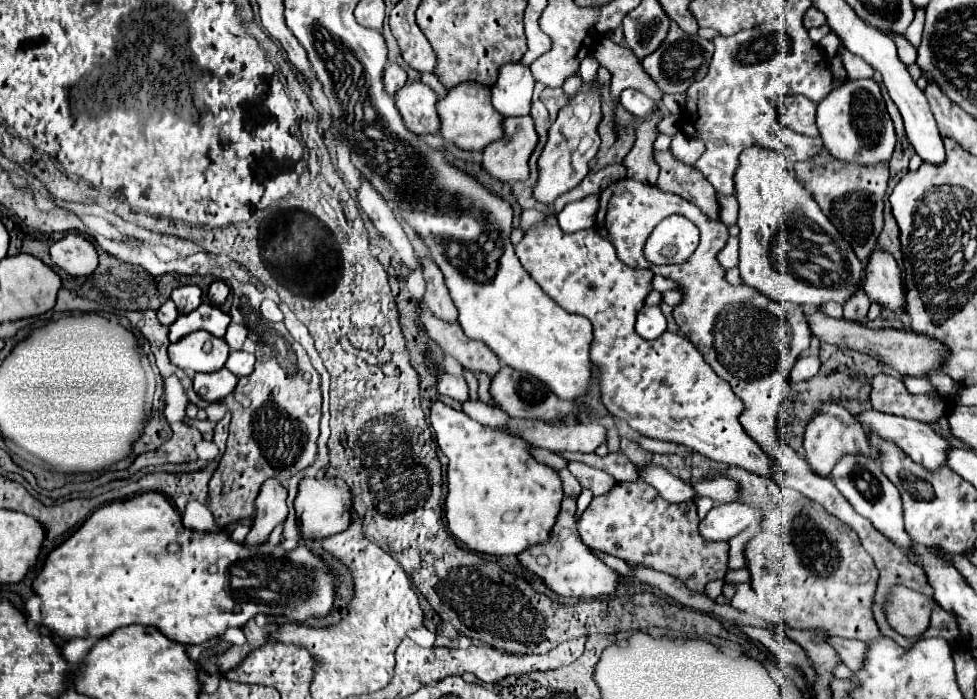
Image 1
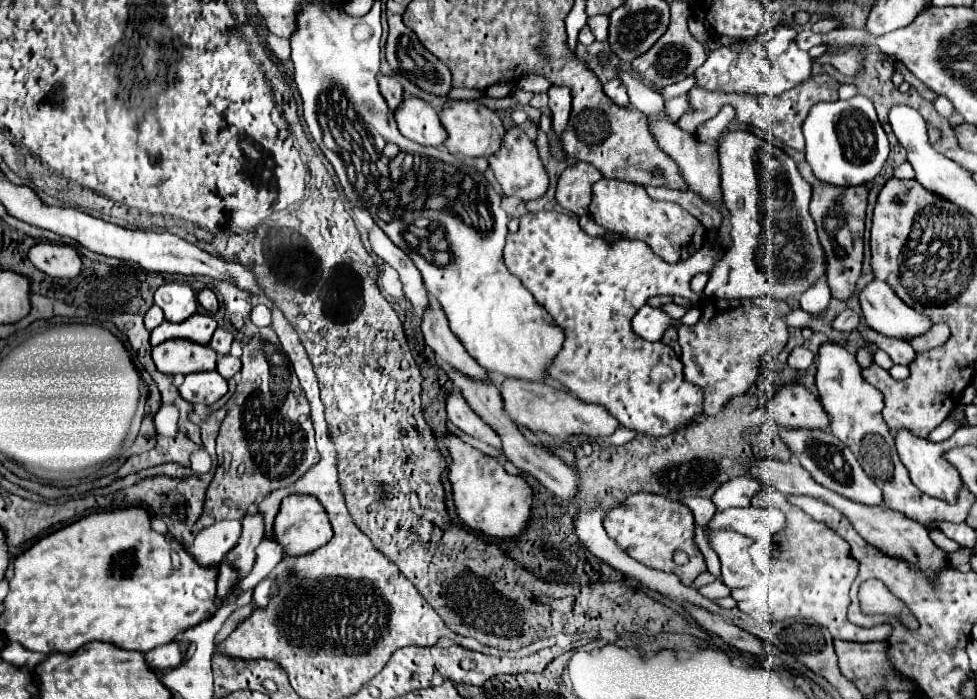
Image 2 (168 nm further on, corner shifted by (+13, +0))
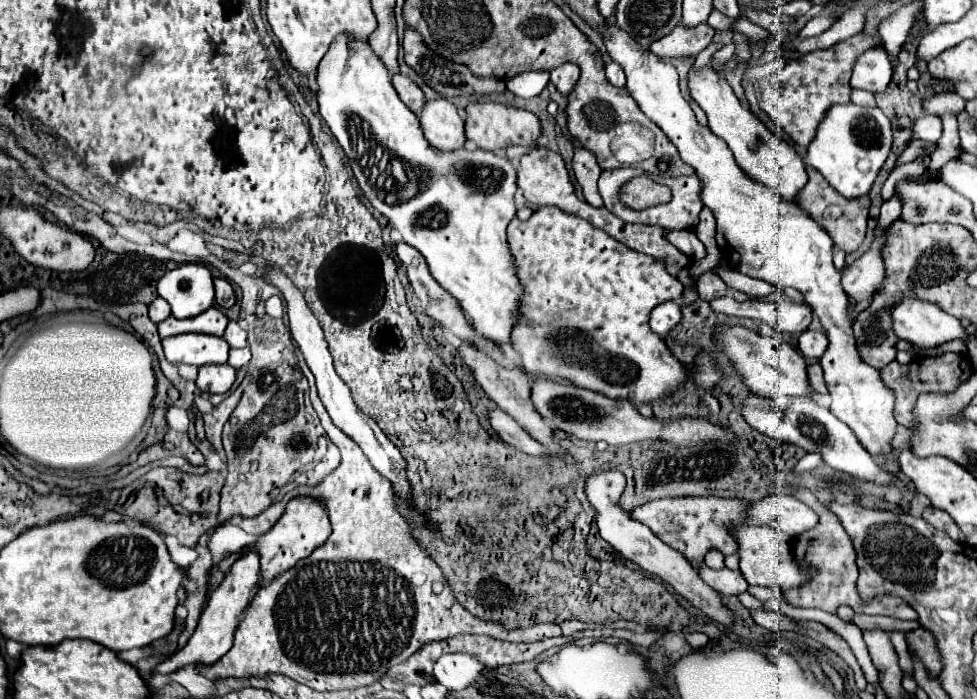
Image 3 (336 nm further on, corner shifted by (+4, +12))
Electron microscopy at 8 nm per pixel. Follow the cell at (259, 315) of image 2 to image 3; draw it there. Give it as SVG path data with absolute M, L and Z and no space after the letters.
M273 295L273 297L269 297L267 299L267 303L265 303L265 307L267 307L267 313L271 315L271 317L283 317L283 301L281 301L281 297L277 297L277 295Z

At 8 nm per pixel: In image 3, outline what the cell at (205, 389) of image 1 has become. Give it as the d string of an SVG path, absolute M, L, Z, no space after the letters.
M227 363L199 367L197 387L205 393L227 393L235 383L235 369Z

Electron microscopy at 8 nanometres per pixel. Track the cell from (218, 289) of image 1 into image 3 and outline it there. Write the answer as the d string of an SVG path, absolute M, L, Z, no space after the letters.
M215 279L215 303L225 309L235 305L235 293L233 293L233 287L229 285L229 281Z

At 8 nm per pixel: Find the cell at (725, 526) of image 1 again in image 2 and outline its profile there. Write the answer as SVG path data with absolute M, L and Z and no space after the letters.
M732 507L718 511L712 519L712 529L738 531L752 539L770 539L786 527L786 517L778 509L758 509L758 507Z

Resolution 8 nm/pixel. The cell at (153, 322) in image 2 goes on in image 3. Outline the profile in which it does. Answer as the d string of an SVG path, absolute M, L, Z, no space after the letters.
M157 297L151 305L149 305L149 317L153 323L161 323L163 319L167 319L171 315L171 307L163 297Z

